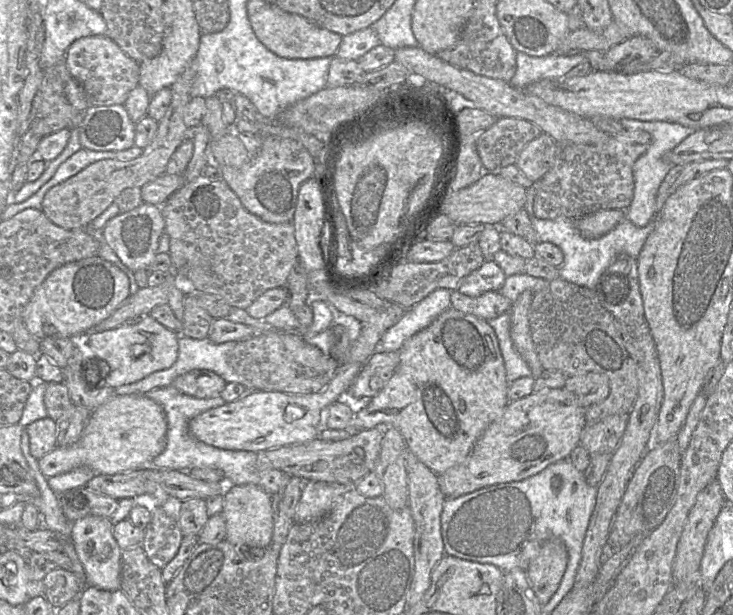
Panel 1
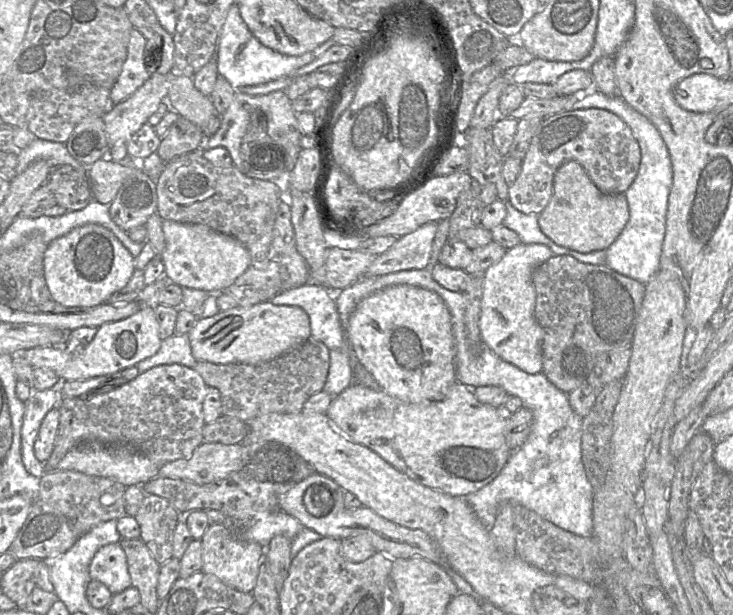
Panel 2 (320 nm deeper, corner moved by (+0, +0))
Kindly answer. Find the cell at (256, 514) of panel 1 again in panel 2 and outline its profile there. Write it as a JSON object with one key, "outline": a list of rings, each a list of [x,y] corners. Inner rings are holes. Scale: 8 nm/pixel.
{"outline":[[[211,524],[201,539],[202,570],[216,576],[226,585],[245,593],[252,593],[265,547],[255,542],[239,541],[222,524]]]}

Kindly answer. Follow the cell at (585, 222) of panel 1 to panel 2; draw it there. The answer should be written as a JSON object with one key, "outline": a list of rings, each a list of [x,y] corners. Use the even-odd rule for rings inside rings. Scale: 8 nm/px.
{"outline":[[[576,161],[562,164],[554,175],[552,197],[538,215],[541,231],[555,244],[580,252],[607,250],[629,220],[624,194],[604,194]]]}

